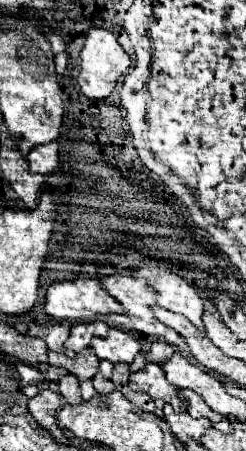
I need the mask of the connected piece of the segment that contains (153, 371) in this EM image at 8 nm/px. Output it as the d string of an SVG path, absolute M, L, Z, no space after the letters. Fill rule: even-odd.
M147 364L143 370L131 374L129 376L129 386L133 386L139 392L147 392L153 400L161 398L163 402L171 404L173 410L177 410L177 412L185 410L185 402L179 400L177 388L167 382L159 364Z

